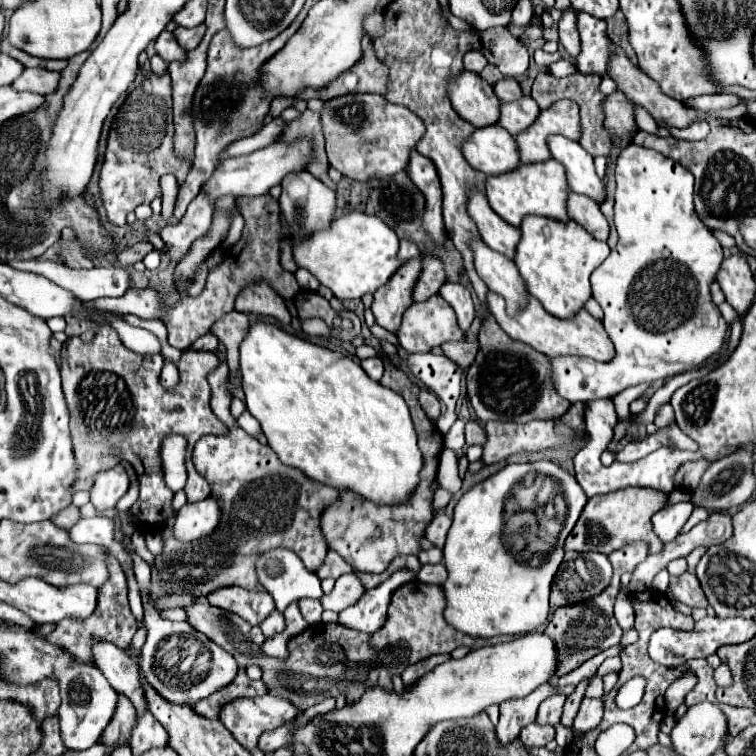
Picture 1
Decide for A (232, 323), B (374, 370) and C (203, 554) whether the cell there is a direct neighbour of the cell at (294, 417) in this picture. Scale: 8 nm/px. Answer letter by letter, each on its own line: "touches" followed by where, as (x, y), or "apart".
A: touches (238, 348)
B: touches (366, 373)
C: touches (301, 470)

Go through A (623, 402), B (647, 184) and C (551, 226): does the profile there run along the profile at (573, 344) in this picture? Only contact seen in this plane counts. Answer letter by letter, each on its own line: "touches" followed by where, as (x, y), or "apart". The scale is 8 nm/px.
A: apart
B: touches (590, 357)
C: touches (549, 312)

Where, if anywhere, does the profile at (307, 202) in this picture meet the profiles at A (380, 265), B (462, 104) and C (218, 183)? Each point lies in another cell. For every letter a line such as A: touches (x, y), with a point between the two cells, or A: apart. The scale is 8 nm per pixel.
A: touches (315, 230)
B: apart
C: touches (291, 172)

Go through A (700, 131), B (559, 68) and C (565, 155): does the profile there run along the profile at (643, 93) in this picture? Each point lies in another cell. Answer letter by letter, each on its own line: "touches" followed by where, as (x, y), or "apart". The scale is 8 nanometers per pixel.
A: touches (688, 125)
B: apart
C: apart

